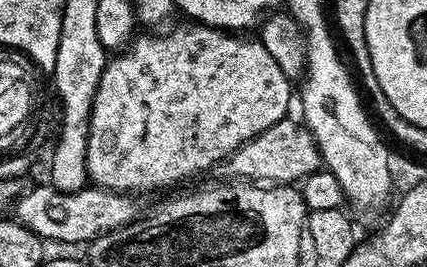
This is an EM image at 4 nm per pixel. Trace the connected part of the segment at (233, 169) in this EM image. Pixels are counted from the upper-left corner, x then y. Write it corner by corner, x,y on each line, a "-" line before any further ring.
284,119
273,123
261,135
252,141
246,141
241,148
235,150
226,161
222,162
224,178
238,179
252,183
270,183
273,185
289,185
307,178
310,173
320,172
321,158
319,148
308,131
306,125
298,120

